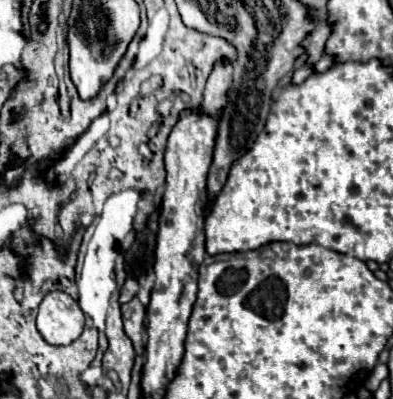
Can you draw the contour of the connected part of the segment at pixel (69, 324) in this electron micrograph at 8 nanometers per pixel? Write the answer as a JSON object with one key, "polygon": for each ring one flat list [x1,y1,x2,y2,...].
{"polygon":[[59,290,45,294,37,314,37,328,45,342,71,344,81,336,83,324,85,314,69,294]]}

